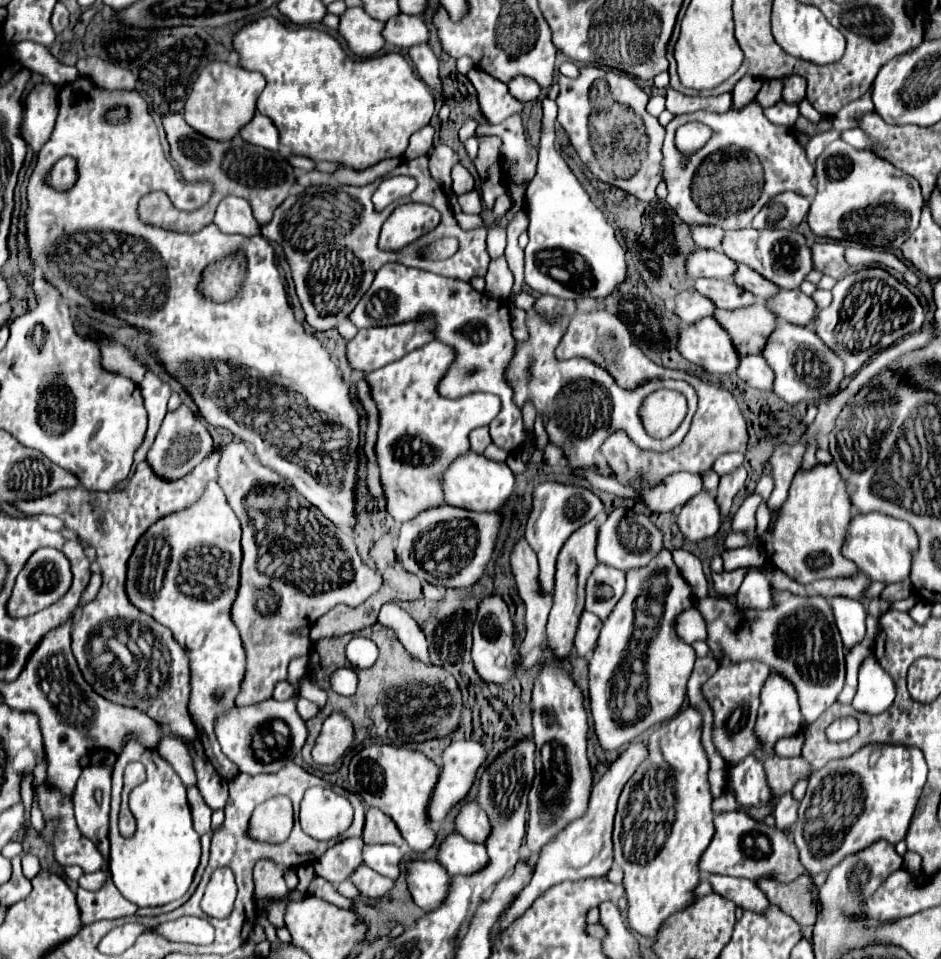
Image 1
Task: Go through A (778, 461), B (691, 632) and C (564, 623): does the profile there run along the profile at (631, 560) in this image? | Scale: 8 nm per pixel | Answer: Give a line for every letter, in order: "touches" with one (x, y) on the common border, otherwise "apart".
A: apart
B: apart
C: touches (596, 542)

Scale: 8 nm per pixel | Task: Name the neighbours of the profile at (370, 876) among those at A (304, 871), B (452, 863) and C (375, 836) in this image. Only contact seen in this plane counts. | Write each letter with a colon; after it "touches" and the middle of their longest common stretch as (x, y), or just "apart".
A: apart
B: apart
C: apart

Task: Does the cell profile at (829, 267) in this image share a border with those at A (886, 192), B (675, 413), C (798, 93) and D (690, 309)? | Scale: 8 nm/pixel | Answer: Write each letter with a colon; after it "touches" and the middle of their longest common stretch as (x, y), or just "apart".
A: touches (834, 240)
B: apart
C: apart
D: apart

